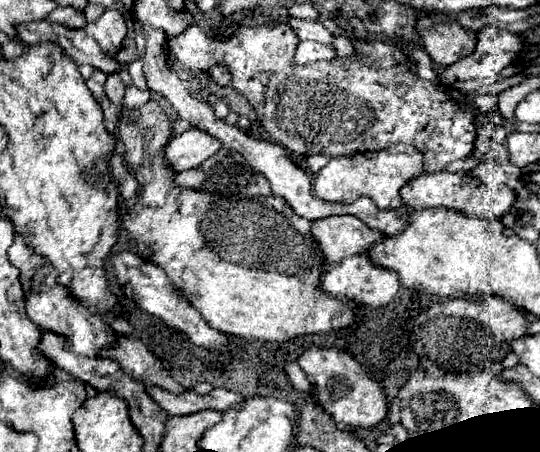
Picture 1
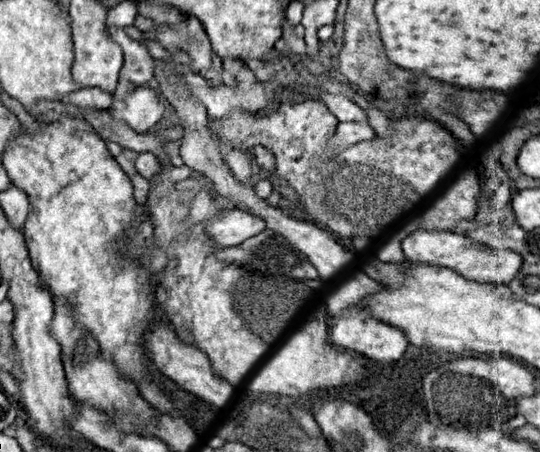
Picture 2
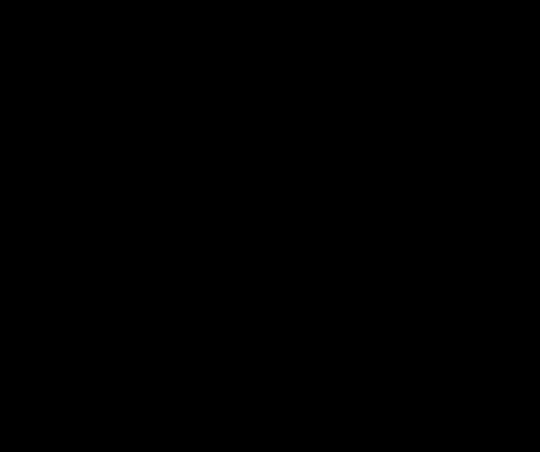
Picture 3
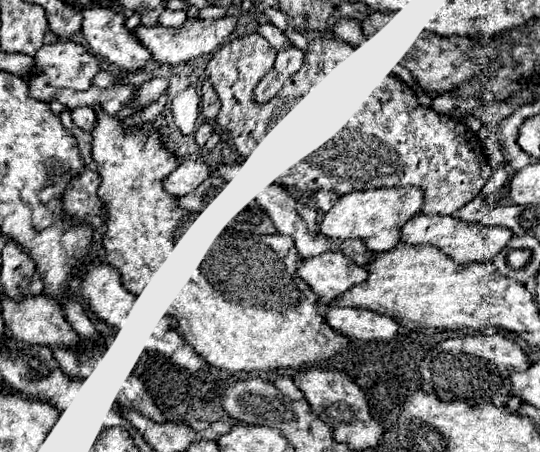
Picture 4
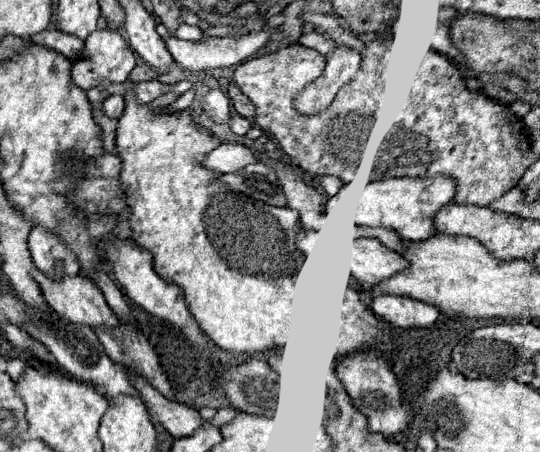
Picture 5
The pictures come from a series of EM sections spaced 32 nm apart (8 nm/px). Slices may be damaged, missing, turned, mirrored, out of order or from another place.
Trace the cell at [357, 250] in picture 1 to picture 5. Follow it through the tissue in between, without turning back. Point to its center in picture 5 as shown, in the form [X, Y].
[369, 260]

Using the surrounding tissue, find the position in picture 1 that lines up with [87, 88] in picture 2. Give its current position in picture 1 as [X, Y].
[60, 8]

